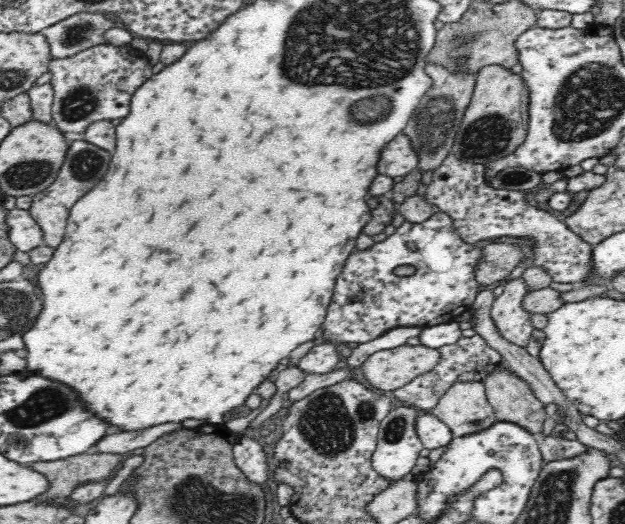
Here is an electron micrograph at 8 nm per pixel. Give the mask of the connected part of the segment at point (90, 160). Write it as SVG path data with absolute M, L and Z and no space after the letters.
M74 140L66 154L66 160L58 172L55 182L41 193L35 194L30 208L30 217L40 225L44 244L56 248L64 240L66 220L74 202L90 192L110 166L110 154L85 140Z

